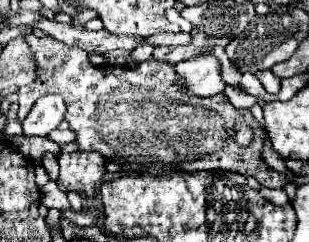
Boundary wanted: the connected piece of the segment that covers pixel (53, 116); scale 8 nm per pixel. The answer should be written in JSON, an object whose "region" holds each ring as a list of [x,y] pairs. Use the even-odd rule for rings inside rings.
{"region":[[[43,95],[35,101],[33,109],[23,121],[25,135],[45,137],[49,131],[57,129],[65,115],[65,103],[61,95]]]}

